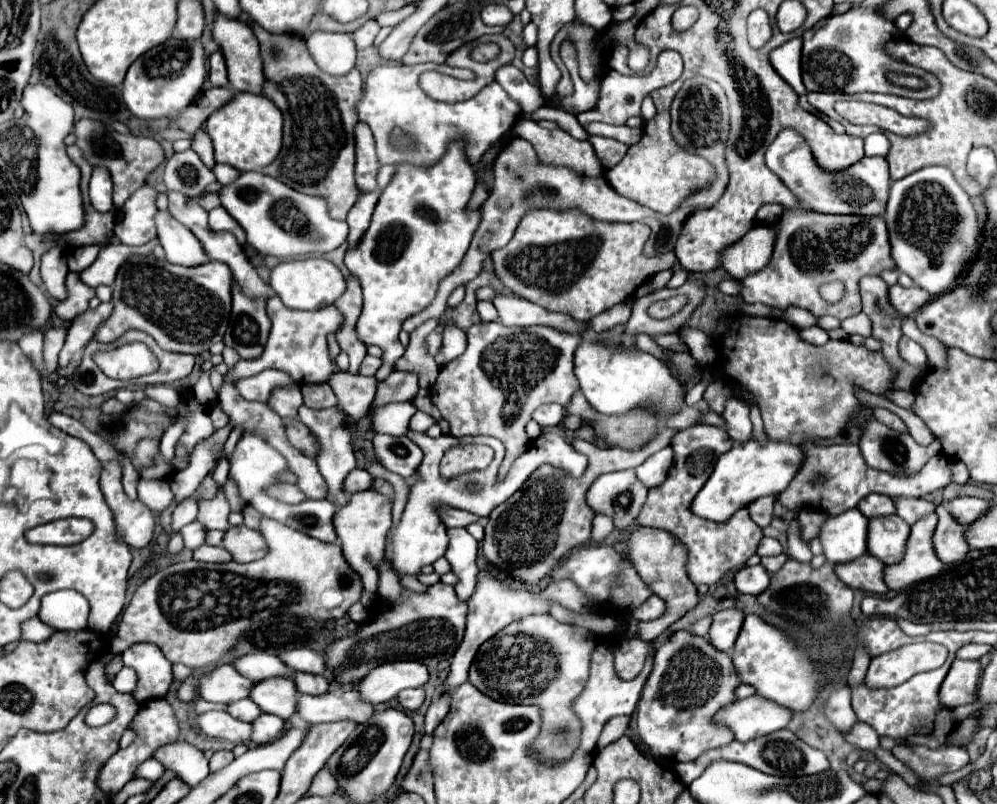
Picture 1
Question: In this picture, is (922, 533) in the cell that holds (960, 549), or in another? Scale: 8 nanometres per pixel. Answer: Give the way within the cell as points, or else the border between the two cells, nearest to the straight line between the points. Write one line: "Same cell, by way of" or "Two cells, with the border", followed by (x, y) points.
Two cells, with the border (934, 513), (939, 518), (933, 535), (934, 548), (938, 558), (945, 562), (948, 568)

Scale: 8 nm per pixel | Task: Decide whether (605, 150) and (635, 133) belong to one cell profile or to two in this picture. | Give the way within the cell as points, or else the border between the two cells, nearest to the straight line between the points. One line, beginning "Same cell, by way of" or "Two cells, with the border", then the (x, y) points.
Two cells, with the border (589, 135), (602, 135), (605, 137), (610, 137), (614, 140), (619, 140), (624, 144), (628, 144), (629, 147)

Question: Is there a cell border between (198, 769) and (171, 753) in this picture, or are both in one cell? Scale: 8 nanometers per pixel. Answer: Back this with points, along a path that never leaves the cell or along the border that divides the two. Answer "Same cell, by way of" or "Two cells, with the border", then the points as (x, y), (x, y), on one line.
Same cell, by way of (184, 765)

